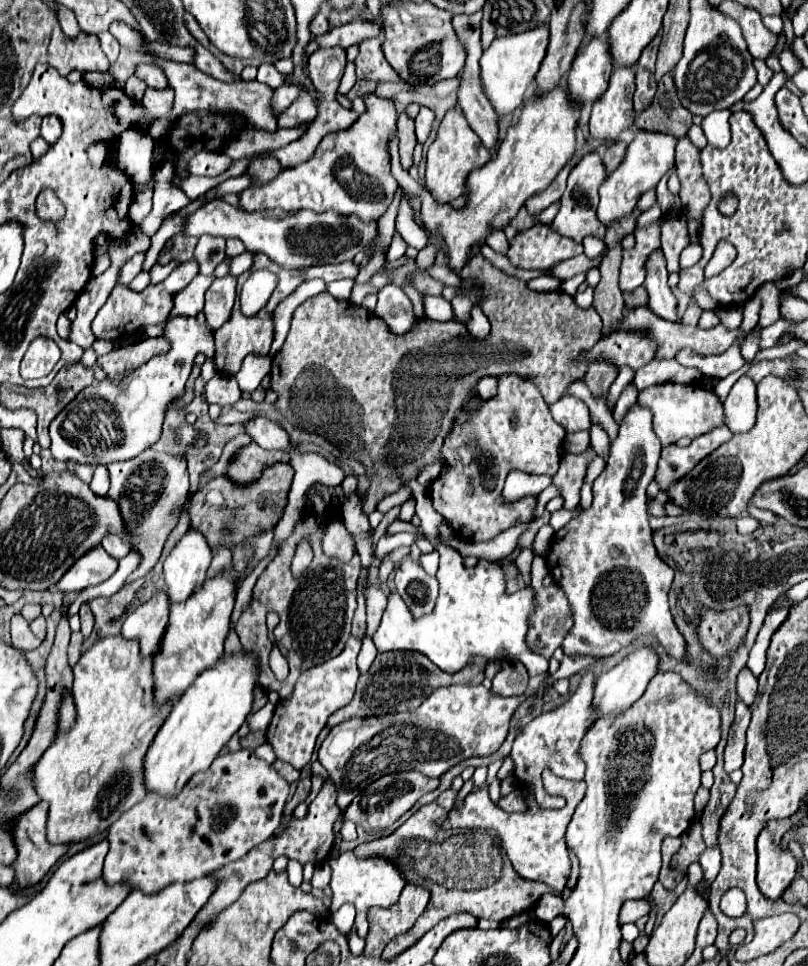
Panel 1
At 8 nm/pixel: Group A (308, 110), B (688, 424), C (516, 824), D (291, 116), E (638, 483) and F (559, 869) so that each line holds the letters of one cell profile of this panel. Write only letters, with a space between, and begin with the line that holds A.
A D
B
C F
E

